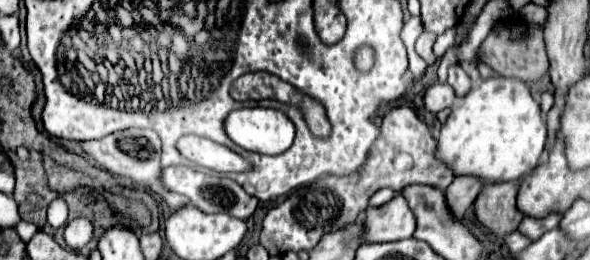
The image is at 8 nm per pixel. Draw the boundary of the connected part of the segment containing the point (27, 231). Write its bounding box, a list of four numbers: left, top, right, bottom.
[16,221,38,243]

